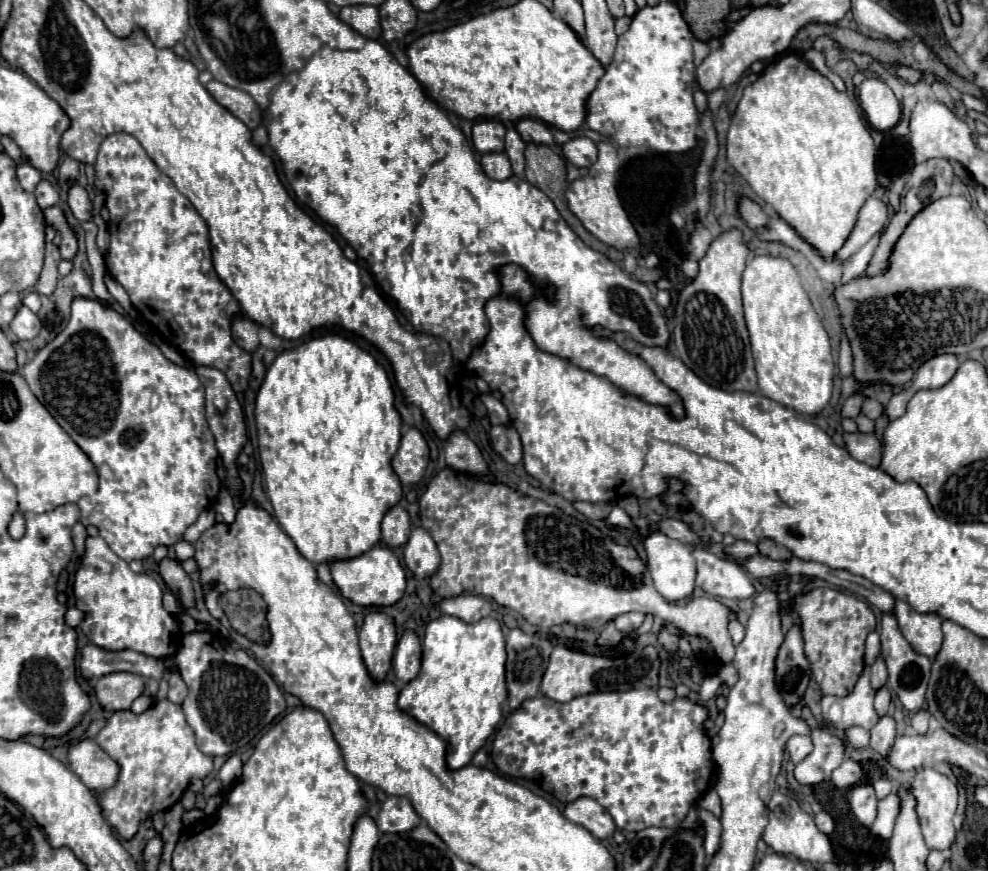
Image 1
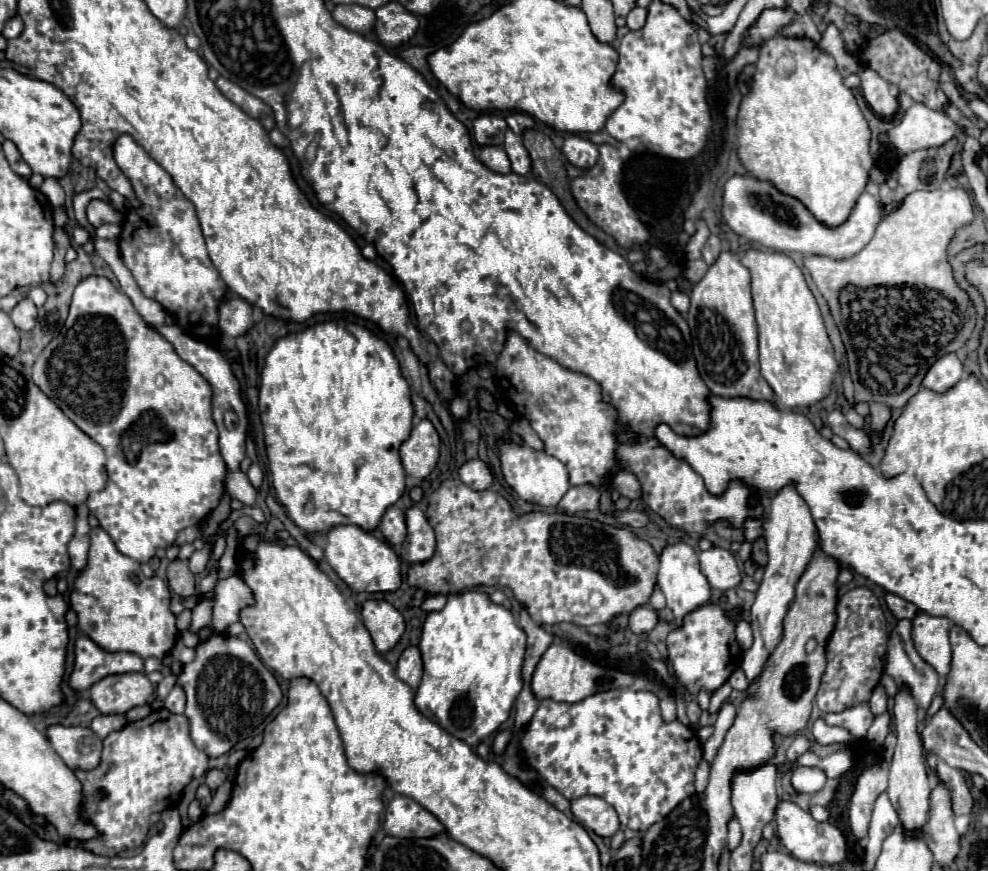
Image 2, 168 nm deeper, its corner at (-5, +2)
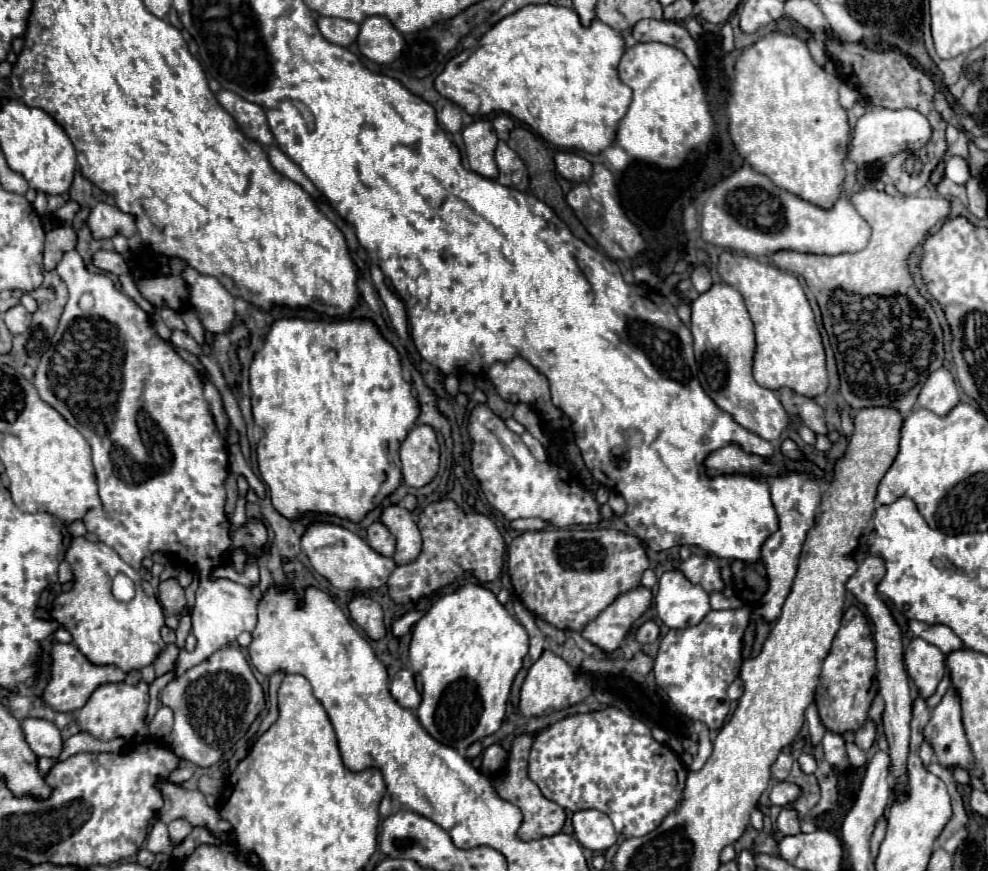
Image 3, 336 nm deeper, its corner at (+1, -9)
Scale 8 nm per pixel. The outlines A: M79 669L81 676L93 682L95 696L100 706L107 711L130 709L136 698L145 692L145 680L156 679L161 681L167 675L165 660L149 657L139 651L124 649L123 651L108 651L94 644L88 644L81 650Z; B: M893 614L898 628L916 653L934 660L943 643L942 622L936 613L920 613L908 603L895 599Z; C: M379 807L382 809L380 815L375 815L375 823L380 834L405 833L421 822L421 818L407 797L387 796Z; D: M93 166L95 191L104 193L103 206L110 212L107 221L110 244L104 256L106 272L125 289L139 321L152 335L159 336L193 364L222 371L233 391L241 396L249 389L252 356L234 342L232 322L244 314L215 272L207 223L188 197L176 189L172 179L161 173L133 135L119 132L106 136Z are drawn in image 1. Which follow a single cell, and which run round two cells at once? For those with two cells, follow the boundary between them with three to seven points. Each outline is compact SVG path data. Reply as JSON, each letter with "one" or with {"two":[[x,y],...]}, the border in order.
{"A":{"two":[[145,679],[135,672],[115,671],[103,674],[93,682]]},"B":"one","C":"one","D":"one"}

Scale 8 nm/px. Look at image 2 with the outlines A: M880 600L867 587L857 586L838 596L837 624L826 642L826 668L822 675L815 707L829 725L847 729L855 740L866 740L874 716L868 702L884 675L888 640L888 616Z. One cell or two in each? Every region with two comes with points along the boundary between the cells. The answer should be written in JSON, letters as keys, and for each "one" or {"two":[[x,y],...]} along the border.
{"A":{"two":[[867,703],[861,702],[838,712],[821,714]]}}

